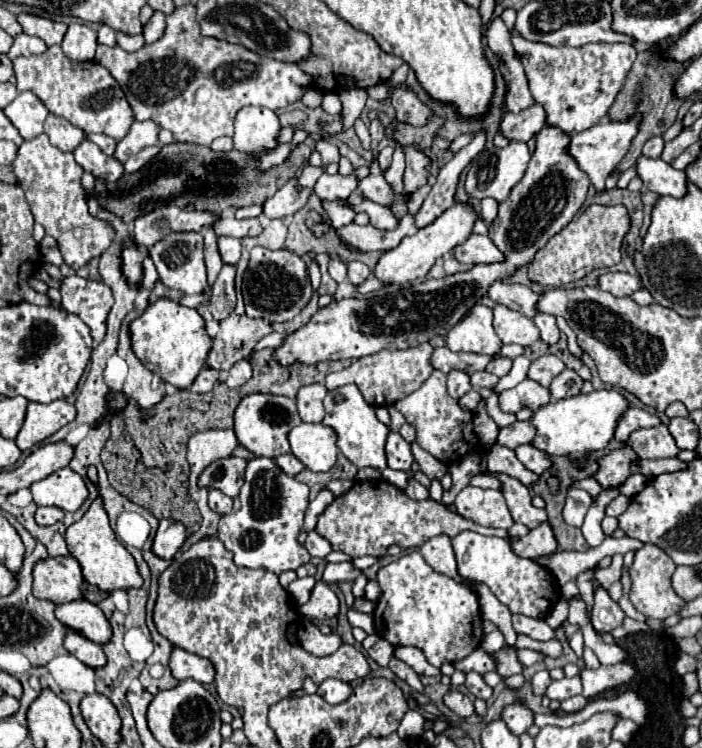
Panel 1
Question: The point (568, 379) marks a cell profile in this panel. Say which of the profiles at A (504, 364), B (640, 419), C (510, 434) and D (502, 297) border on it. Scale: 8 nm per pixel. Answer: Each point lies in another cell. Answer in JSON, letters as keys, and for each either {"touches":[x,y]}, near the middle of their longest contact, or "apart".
{"A":"apart","B":"apart","C":"apart","D":"apart"}

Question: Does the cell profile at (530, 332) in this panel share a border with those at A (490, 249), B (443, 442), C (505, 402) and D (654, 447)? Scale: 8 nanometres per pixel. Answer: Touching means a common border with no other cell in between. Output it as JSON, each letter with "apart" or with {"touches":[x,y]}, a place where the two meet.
{"A":"apart","B":"apart","C":"apart","D":"apart"}

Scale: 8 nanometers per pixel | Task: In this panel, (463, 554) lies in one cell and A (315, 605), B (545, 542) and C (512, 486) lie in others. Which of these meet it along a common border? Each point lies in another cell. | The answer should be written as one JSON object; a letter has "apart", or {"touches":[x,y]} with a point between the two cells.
{"A":"apart","B":{"touches":[516,553]},"C":"apart"}

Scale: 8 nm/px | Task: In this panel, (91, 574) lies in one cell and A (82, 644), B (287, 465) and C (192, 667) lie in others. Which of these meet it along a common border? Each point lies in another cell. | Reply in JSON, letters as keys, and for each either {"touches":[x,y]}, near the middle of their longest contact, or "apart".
{"A":"apart","B":"apart","C":"apart"}

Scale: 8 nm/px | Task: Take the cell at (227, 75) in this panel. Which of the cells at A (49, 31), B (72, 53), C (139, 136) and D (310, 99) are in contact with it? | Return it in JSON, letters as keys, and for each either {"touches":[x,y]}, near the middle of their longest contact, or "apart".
{"A":"apart","B":{"touches":[95,52]},"C":{"touches":[148,120]},"D":{"touches":[305,91]}}

